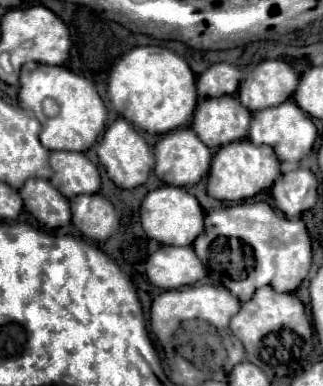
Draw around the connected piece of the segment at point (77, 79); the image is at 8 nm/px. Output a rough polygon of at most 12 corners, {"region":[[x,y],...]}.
{"region":[[26,63],[20,107],[40,115],[42,145],[88,151],[106,125],[106,107],[86,77]]}

